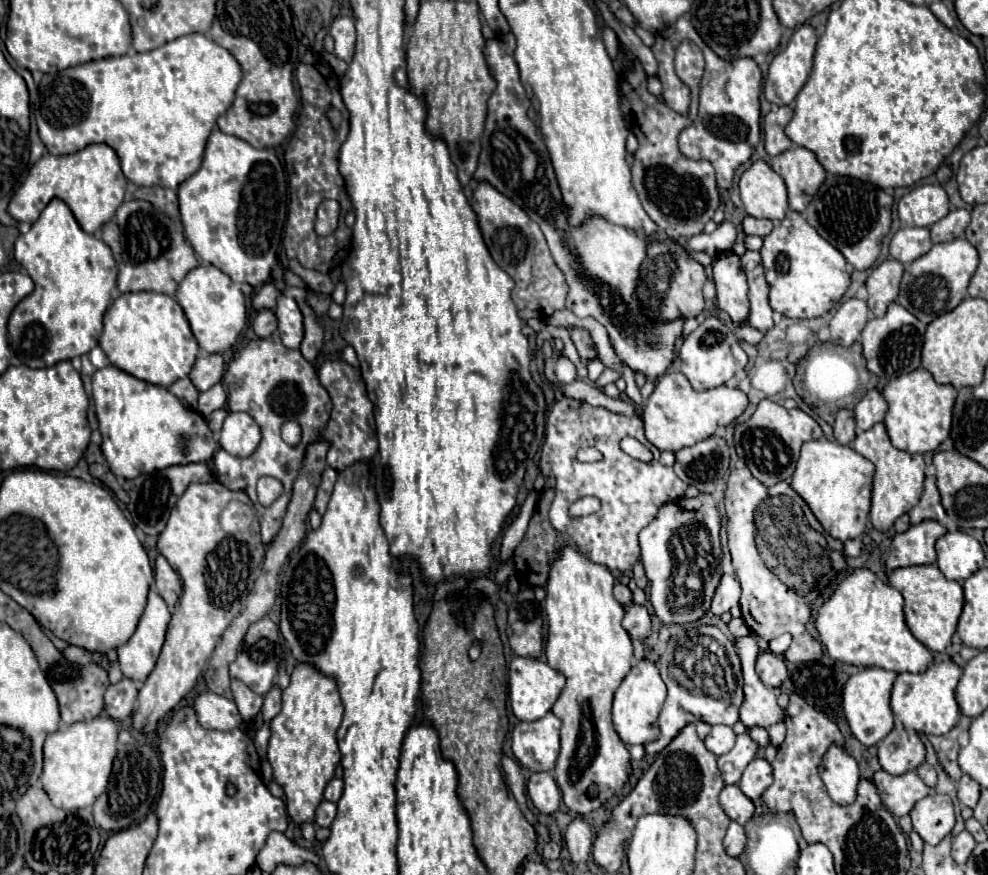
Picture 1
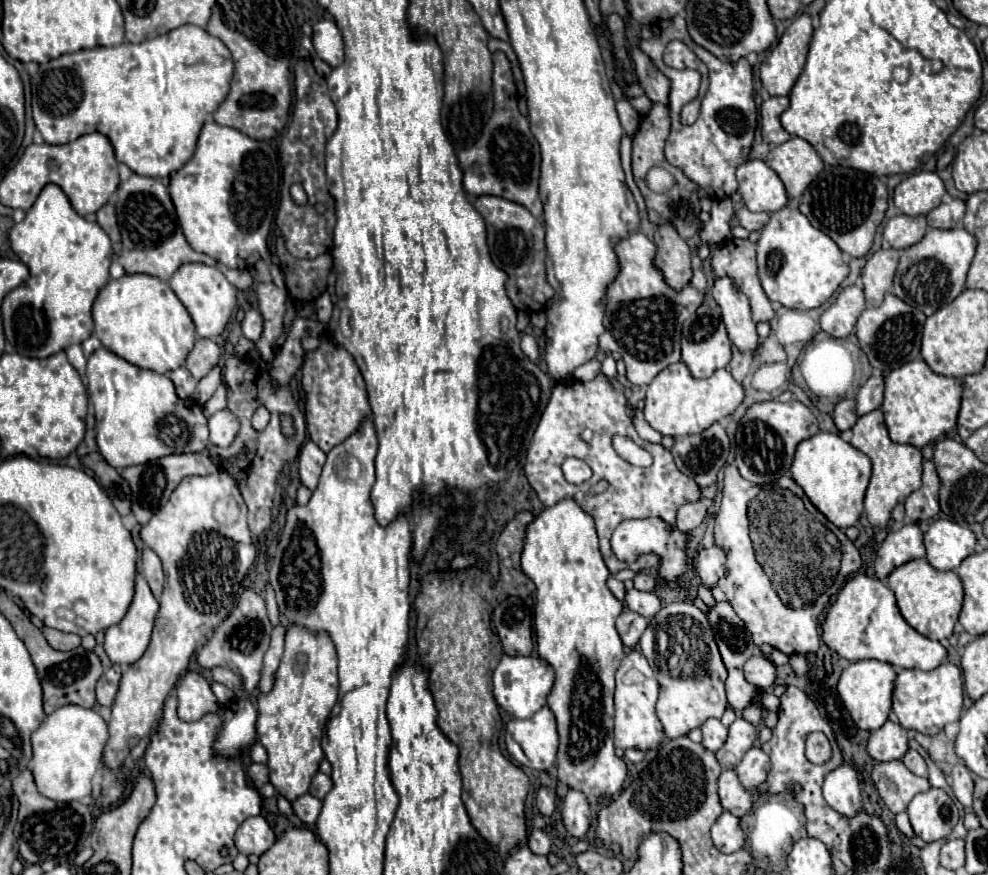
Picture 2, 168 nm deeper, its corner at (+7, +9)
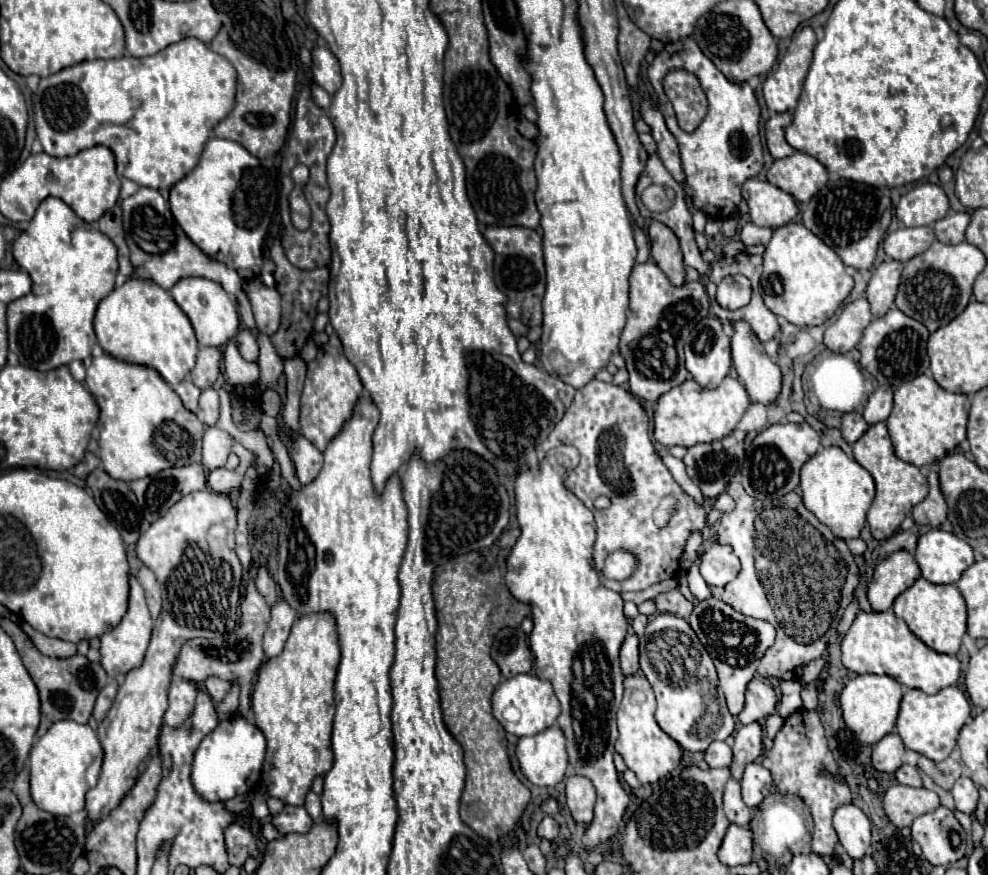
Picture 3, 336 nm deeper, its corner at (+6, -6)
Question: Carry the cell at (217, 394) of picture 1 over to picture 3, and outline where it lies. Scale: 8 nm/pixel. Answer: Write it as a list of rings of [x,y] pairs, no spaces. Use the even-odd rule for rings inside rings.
[[[208,387],[202,391],[200,395],[200,405],[196,411],[196,417],[204,423],[204,425],[216,425],[220,415],[220,401],[218,401],[218,391],[214,387]]]

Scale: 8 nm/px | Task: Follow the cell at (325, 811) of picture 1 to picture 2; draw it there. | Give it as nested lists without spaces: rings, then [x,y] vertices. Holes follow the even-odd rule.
[[[303,794],[301,798],[297,798],[293,802],[293,810],[295,814],[307,824],[307,826],[313,826],[317,822],[317,816],[321,812],[321,806],[323,802],[319,798],[315,798],[313,794]]]

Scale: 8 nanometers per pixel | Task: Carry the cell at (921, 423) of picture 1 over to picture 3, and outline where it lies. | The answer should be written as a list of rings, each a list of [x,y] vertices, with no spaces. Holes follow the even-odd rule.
[[[918,375],[918,379],[900,385],[894,393],[894,409],[886,421],[896,455],[916,467],[942,459],[966,439],[968,411],[970,399],[966,395],[942,389],[930,375]]]

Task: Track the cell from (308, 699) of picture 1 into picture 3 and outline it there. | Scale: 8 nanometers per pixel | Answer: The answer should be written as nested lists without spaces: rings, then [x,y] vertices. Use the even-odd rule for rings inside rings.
[[[324,611],[298,617],[292,625],[284,651],[278,657],[272,657],[266,663],[262,663],[258,671],[258,681],[252,693],[252,711],[254,711],[254,725],[266,737],[266,759],[262,767],[262,781],[268,785],[270,797],[276,797],[288,805],[304,805],[304,797],[310,791],[314,777],[328,773],[334,763],[330,737],[334,723],[334,679],[338,663],[340,663],[340,645],[338,645],[336,621],[332,613]]]

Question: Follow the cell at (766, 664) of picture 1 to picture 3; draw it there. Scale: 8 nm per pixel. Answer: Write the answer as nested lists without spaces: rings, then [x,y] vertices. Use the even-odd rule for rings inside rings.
[[[754,677],[748,683],[748,689],[746,689],[746,705],[740,711],[738,719],[744,725],[754,723],[754,721],[764,721],[764,717],[768,717],[768,715],[774,713],[776,703],[778,703],[778,697],[776,697],[772,685],[770,683],[764,683],[758,677]]]

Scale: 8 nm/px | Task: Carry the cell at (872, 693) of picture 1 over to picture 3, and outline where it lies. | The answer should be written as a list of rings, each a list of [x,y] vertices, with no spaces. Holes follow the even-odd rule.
[[[856,675],[854,679],[850,679],[846,683],[846,687],[840,695],[844,723],[866,745],[872,745],[872,743],[880,741],[884,735],[894,731],[900,701],[902,701],[902,687],[896,679],[892,679],[888,675]]]

